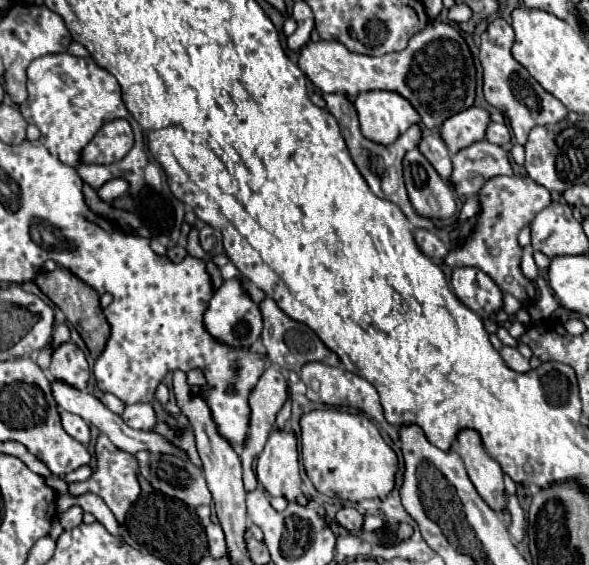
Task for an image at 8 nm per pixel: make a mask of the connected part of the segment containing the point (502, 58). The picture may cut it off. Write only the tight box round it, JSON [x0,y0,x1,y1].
[480,18,568,146]

